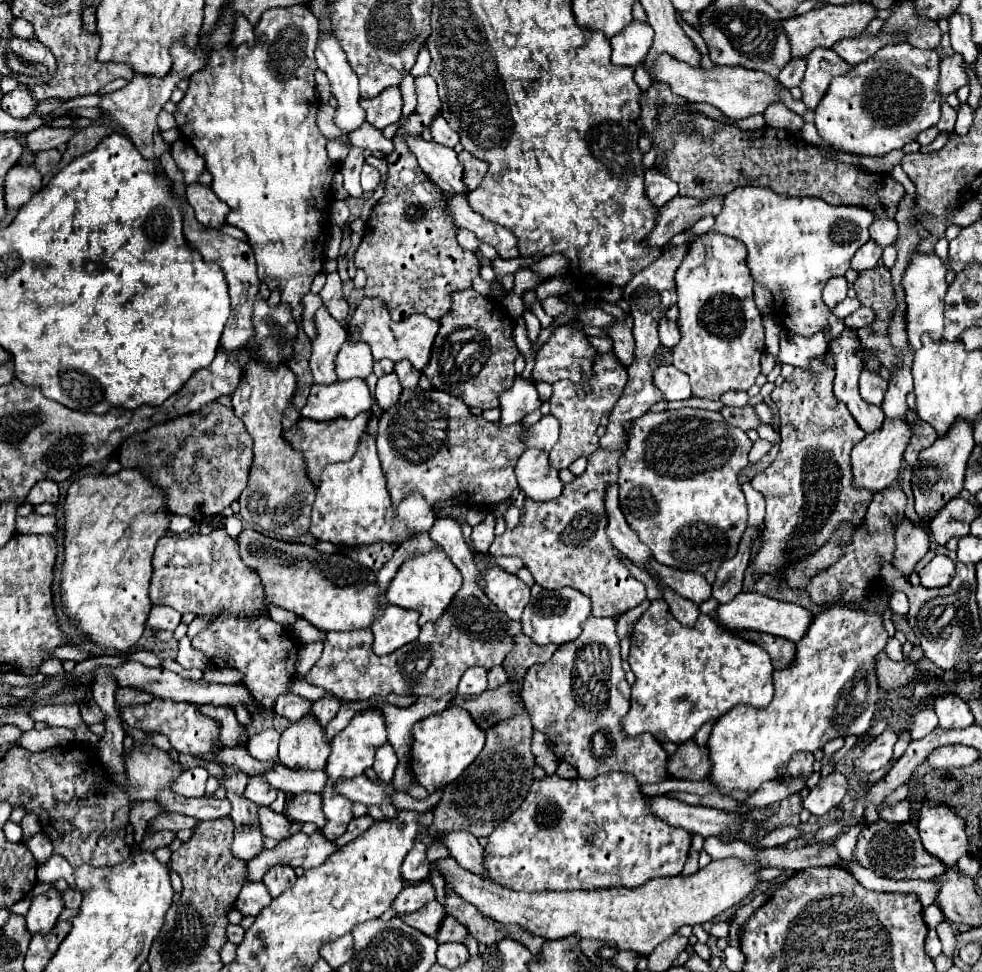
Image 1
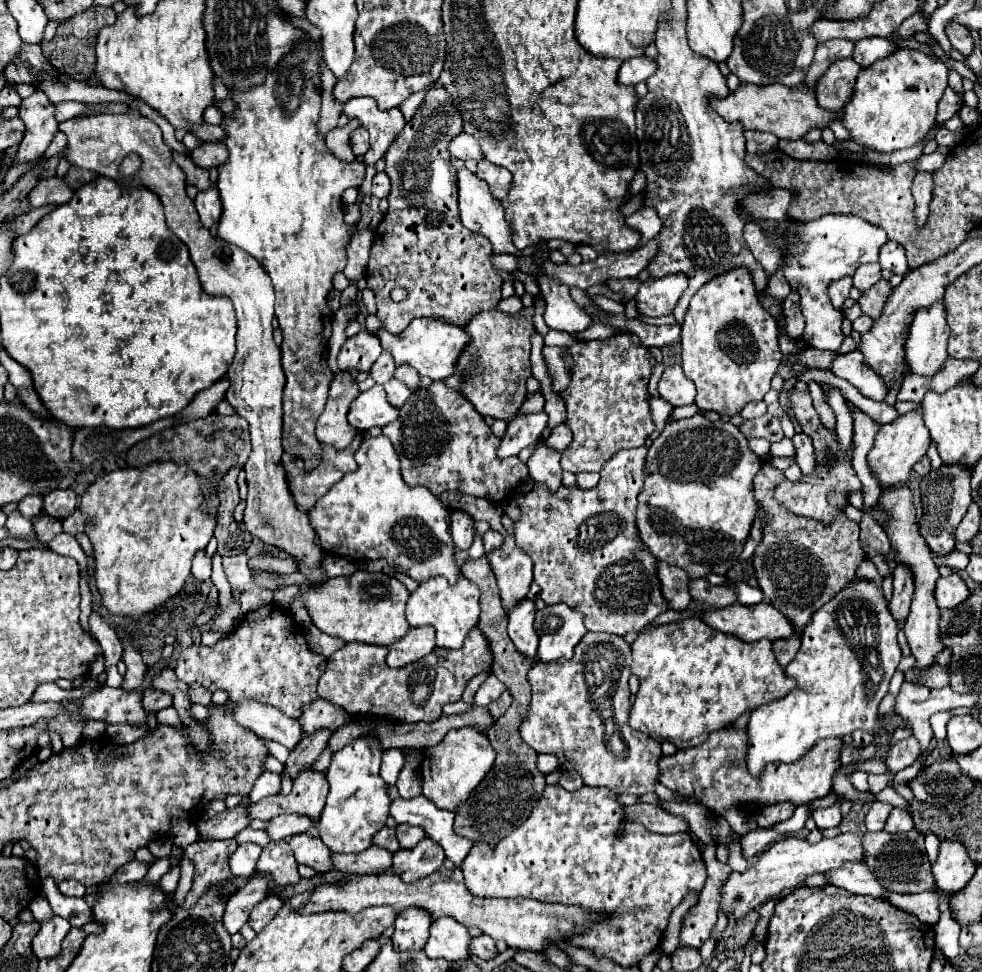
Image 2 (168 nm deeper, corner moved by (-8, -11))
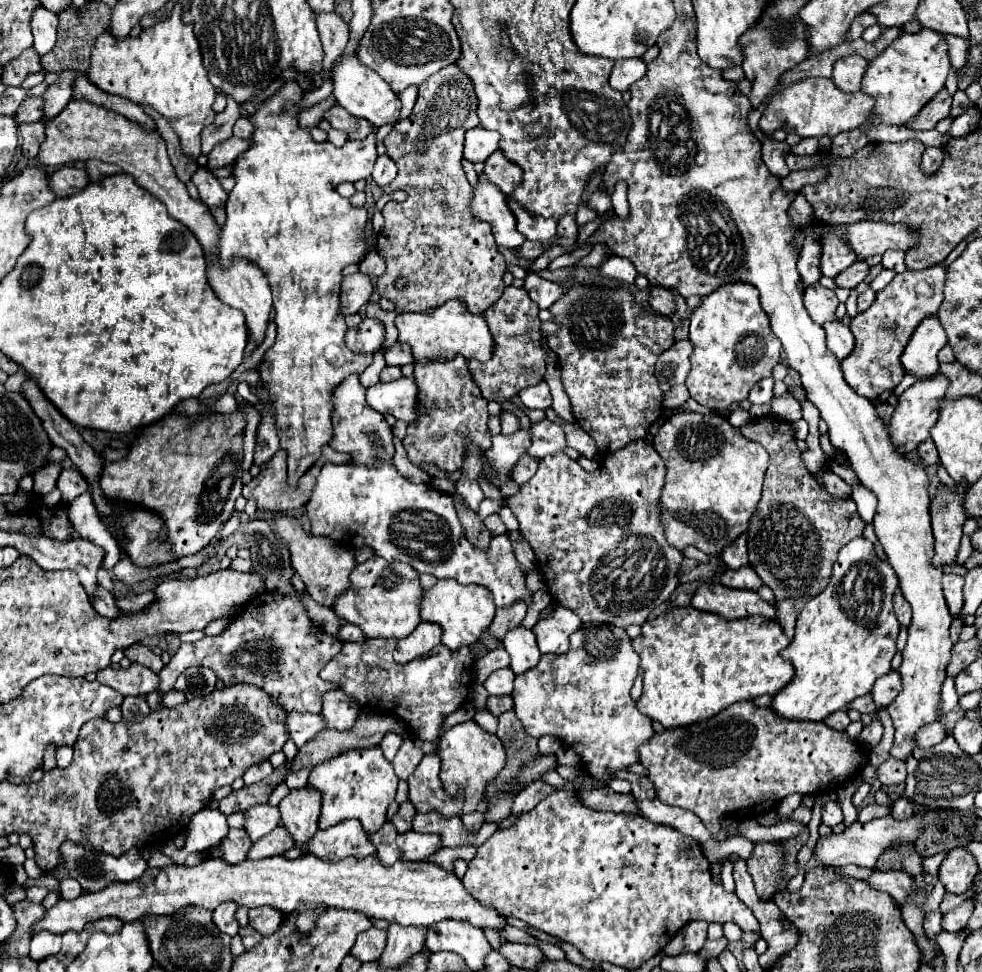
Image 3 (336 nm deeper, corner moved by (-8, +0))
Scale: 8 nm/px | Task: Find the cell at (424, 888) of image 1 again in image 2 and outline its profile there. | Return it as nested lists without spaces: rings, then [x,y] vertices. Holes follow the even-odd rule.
[[[418,907],[406,909],[402,915],[398,915],[392,935],[392,943],[396,951],[416,951],[422,949],[428,941],[428,927],[430,927],[430,915],[426,911],[420,911]]]

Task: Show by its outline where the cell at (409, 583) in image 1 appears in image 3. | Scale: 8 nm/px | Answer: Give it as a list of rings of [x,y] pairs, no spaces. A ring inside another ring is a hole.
[[[438,580],[430,590],[424,590],[420,598],[420,618],[424,622],[436,622],[442,628],[442,644],[448,648],[460,648],[474,644],[480,634],[490,626],[496,614],[496,604],[488,588],[476,584],[462,586],[456,580]]]

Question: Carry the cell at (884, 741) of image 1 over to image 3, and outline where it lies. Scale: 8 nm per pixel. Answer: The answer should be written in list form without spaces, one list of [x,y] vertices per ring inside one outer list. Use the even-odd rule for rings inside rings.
[[[942,722],[924,724],[916,734],[916,748],[930,748],[930,746],[938,744],[940,740],[944,740],[944,736],[946,736],[946,730],[944,730]]]

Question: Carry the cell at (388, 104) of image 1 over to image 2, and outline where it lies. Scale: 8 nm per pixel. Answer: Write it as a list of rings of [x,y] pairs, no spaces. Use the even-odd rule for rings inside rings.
[[[372,97],[348,99],[342,107],[342,115],[346,115],[348,119],[356,119],[370,133],[370,149],[364,155],[366,165],[374,165],[378,159],[382,159],[390,143],[406,125],[400,109],[380,111],[376,99]]]

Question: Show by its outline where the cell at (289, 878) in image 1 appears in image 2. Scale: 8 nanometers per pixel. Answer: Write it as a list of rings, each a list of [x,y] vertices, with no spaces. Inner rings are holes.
[[[272,841],[262,847],[262,855],[258,859],[258,871],[272,873],[276,879],[276,885],[294,885],[300,881],[296,859],[292,855],[292,849],[286,841]]]

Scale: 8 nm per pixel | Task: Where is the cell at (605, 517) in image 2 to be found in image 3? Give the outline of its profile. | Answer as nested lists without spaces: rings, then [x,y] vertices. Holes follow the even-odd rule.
[[[634,440],[628,446],[620,448],[618,452],[610,452],[602,462],[600,468],[596,472],[586,472],[580,468],[580,464],[576,460],[570,460],[564,452],[560,452],[560,456],[546,456],[544,460],[540,460],[538,472],[526,482],[522,484],[520,492],[510,496],[506,500],[506,506],[514,512],[518,524],[520,524],[520,534],[526,538],[526,542],[532,546],[534,554],[536,554],[536,564],[540,568],[540,572],[544,574],[544,584],[550,590],[552,598],[560,604],[564,604],[566,608],[570,608],[572,612],[576,612],[580,616],[582,622],[604,622],[604,624],[616,624],[620,628],[628,628],[630,624],[644,624],[644,620],[648,618],[648,614],[664,604],[672,592],[678,586],[678,566],[682,562],[682,554],[676,552],[666,540],[664,540],[664,530],[662,524],[658,520],[658,508],[656,508],[656,498],[660,496],[660,488],[664,486],[664,462],[660,460],[658,452],[652,448],[652,444],[648,440]]]

